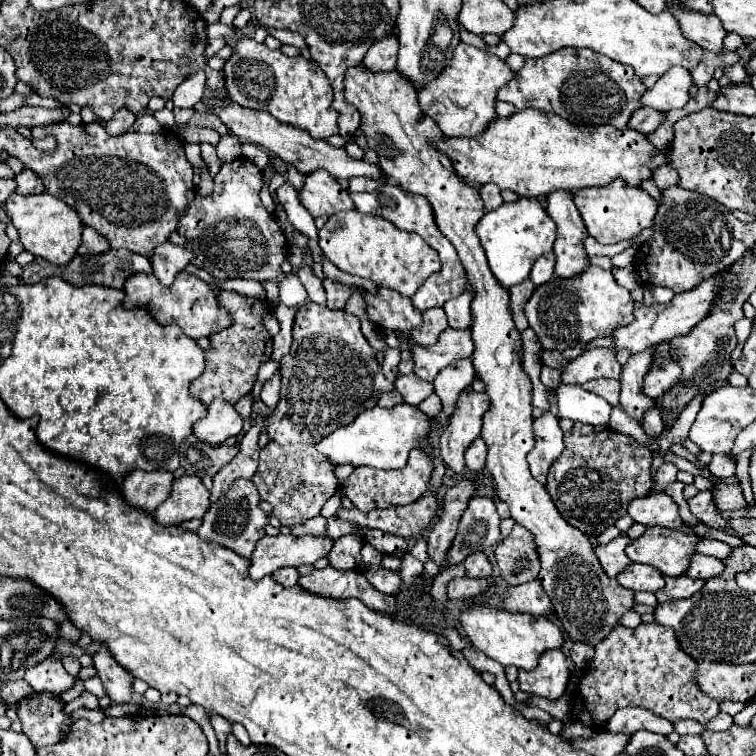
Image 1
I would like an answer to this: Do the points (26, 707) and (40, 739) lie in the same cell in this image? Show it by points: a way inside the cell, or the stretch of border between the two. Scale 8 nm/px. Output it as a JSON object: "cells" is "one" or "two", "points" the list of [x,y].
{"cells":"one","points":[[31,732]]}

